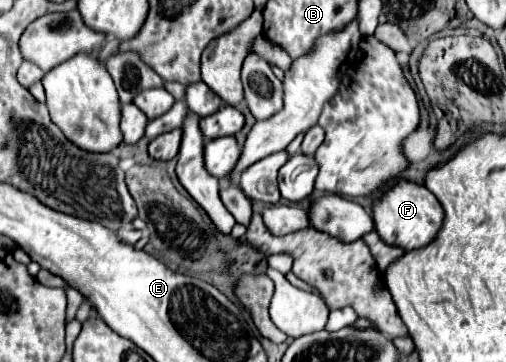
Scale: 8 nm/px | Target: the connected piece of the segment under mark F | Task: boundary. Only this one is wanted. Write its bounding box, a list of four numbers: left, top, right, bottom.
[373,179,443,251]

